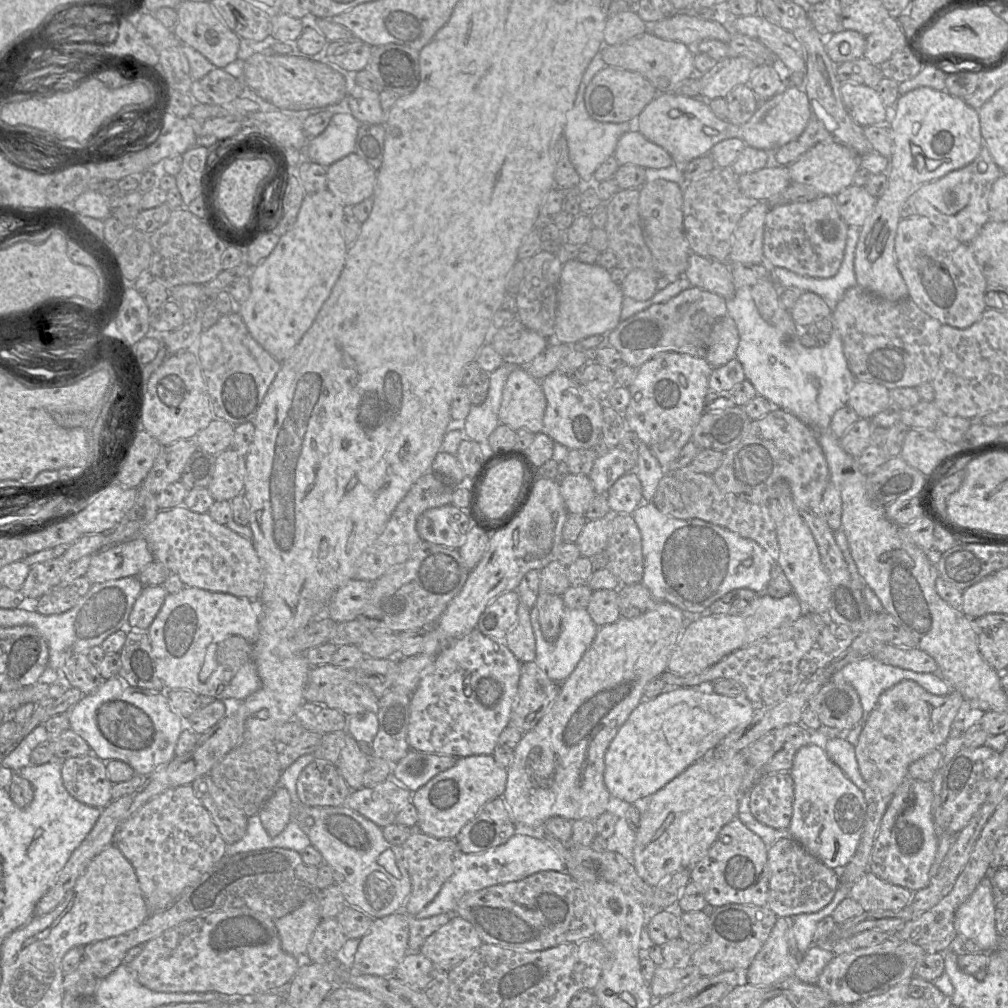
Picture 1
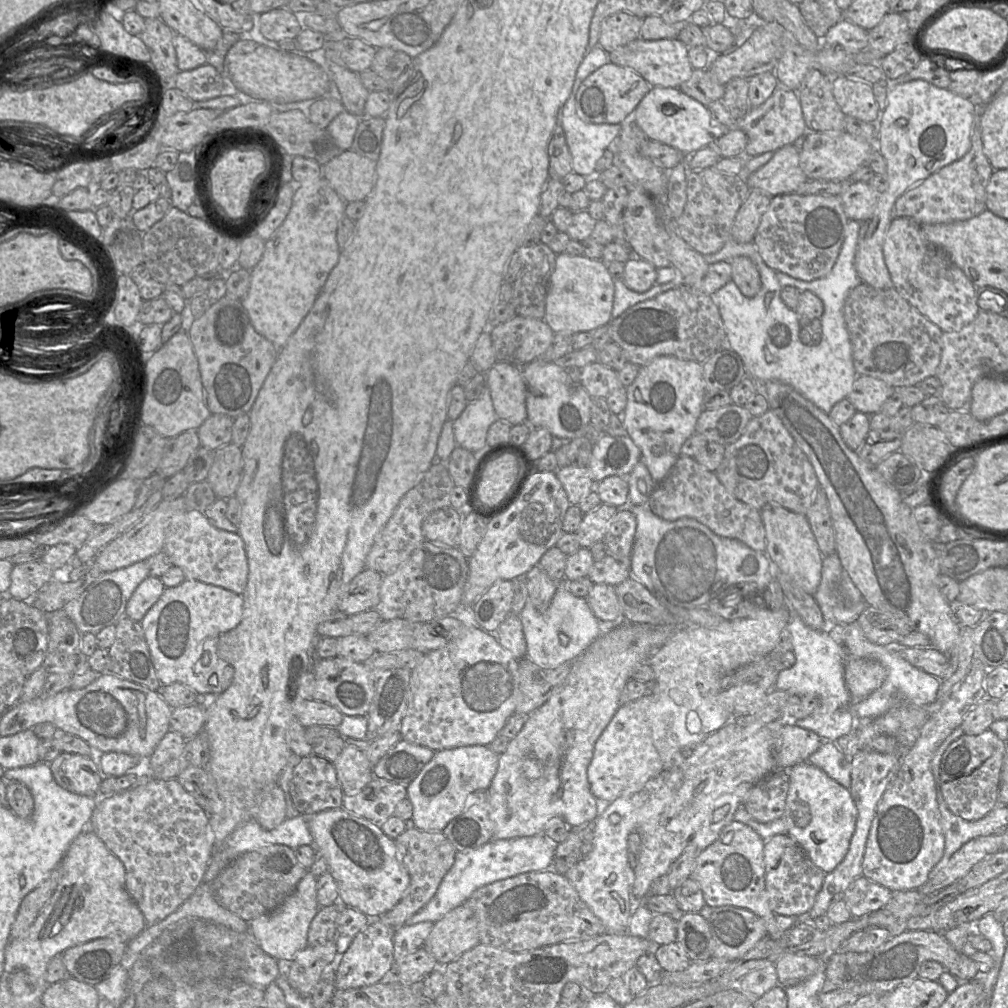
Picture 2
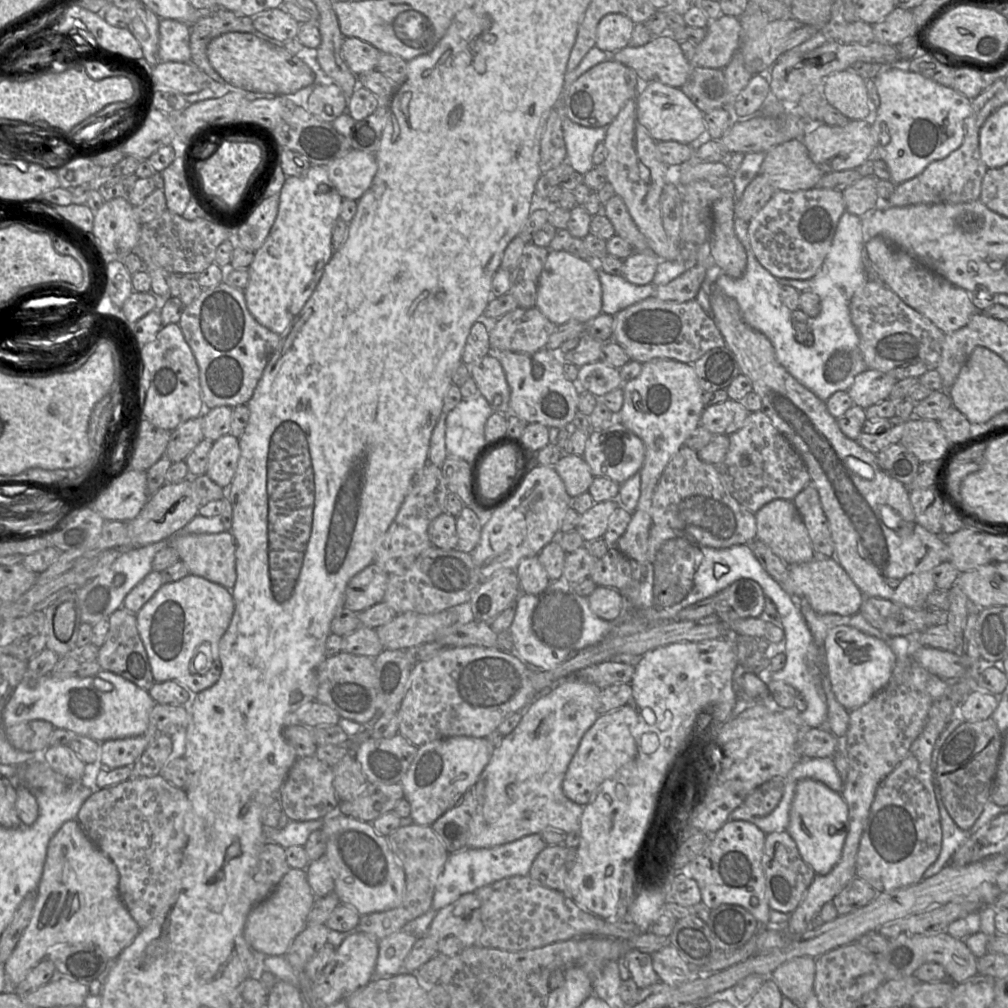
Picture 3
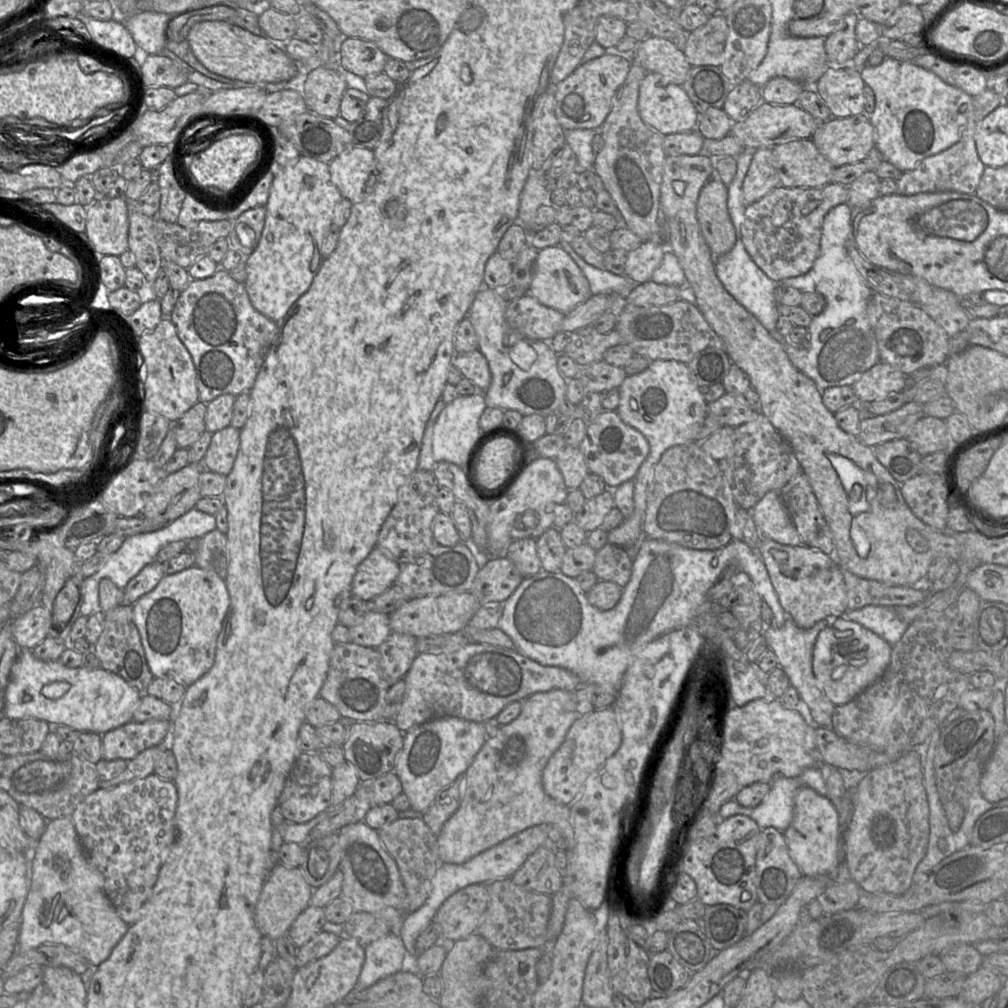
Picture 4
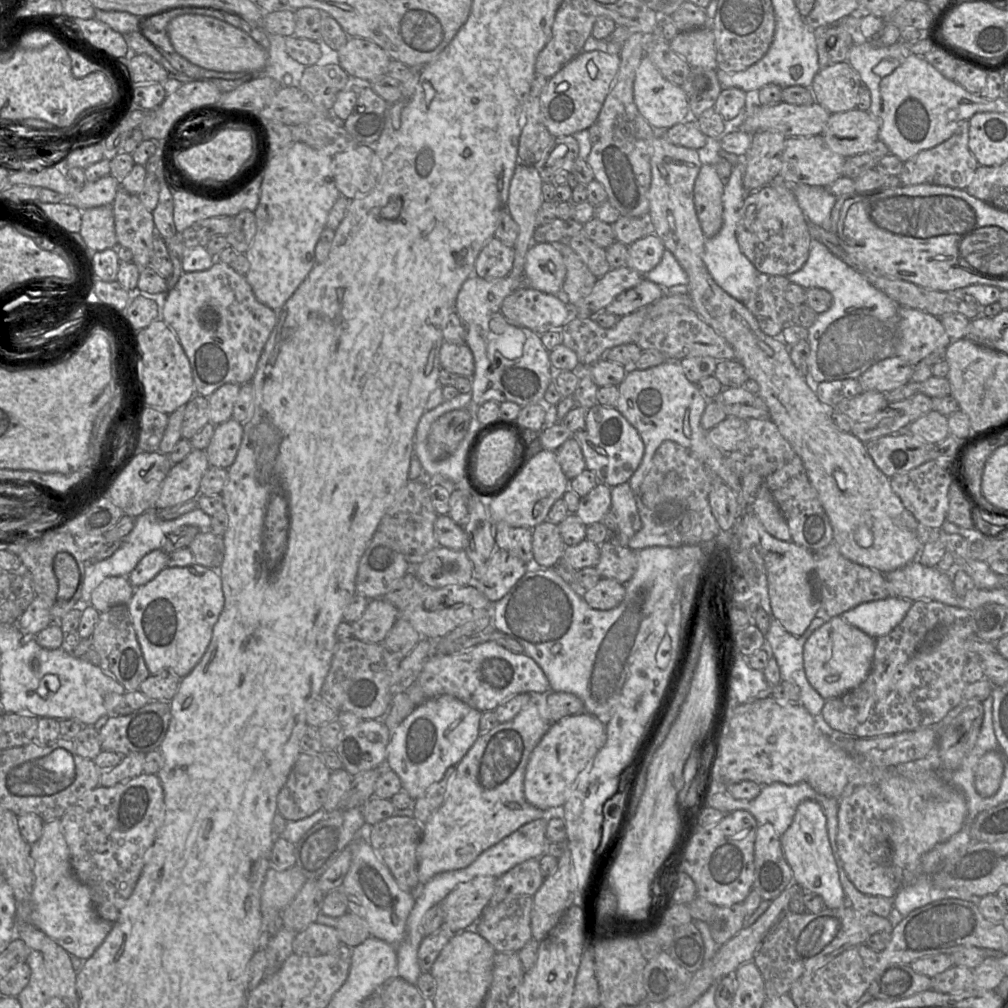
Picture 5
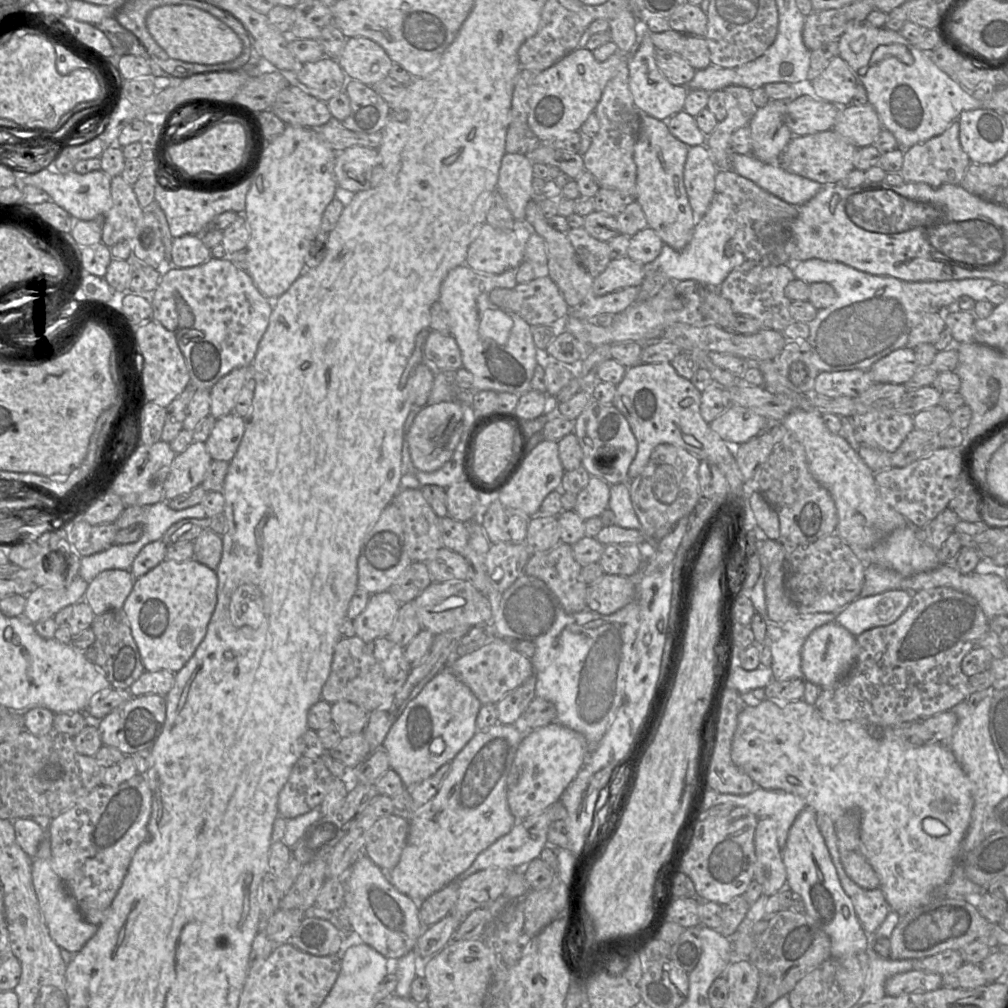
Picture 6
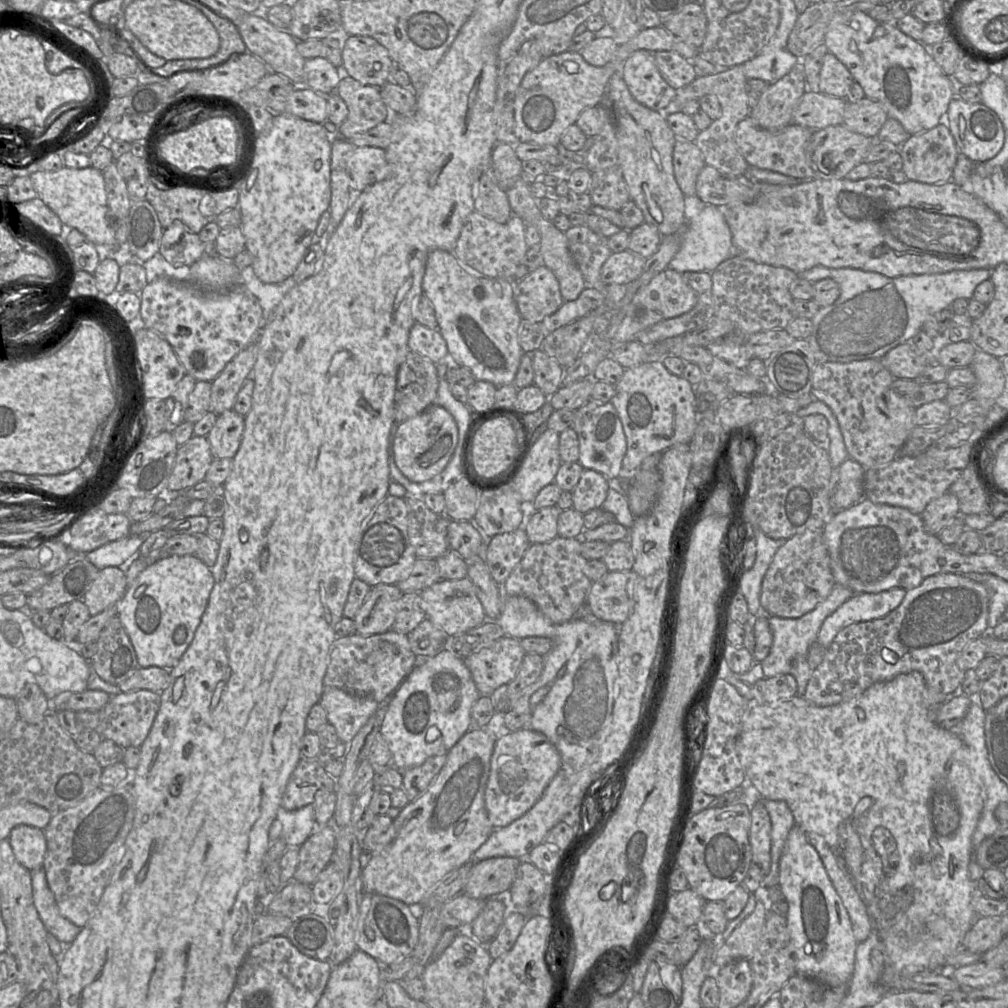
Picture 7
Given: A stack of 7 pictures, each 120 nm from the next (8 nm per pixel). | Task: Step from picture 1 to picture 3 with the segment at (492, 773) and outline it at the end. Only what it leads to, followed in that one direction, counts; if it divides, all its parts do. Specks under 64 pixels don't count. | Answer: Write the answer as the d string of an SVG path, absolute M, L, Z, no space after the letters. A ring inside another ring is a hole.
M468 736L450 737L419 746L401 781L414 823L431 827L440 816L457 805L465 792L478 781L493 749L486 738Z

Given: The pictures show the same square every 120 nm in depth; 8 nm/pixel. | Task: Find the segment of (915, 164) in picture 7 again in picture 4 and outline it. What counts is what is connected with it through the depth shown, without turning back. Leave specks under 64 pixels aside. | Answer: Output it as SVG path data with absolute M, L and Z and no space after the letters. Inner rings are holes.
M987 88L977 97L973 97L973 106L959 140L946 150L921 160L916 167L903 172L897 181L897 193L914 195L933 192L959 192L975 194L985 165L981 162L975 146L975 130L980 121L1003 103L1003 98Z

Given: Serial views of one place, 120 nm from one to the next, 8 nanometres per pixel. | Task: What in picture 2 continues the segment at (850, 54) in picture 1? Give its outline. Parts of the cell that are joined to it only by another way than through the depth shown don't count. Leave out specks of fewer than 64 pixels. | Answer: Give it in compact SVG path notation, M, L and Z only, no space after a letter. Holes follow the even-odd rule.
M842 18L821 40L822 45L840 45L847 52L859 52L868 48L868 31Z

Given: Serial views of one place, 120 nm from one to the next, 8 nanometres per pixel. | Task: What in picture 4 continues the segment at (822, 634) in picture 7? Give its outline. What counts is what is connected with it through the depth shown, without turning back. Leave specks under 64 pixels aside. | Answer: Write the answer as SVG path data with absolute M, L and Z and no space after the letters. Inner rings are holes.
M865 605L859 609L847 611L841 617L861 624L891 646L901 639L909 624L898 616L894 607L889 606Z

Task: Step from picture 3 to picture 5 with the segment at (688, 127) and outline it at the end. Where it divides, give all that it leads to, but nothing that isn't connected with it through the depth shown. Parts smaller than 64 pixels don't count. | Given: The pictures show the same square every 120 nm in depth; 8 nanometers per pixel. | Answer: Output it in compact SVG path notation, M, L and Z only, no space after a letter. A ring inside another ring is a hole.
M645 55L636 71L634 101L638 111L657 131L664 131L690 117L690 108L685 91L681 86L667 80Z

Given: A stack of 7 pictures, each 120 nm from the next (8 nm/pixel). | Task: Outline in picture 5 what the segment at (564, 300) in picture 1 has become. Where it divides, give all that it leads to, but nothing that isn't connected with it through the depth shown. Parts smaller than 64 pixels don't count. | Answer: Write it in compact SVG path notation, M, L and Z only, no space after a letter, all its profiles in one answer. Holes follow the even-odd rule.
M533 243L526 255L525 272L534 289L551 295L562 295L566 266L555 245Z

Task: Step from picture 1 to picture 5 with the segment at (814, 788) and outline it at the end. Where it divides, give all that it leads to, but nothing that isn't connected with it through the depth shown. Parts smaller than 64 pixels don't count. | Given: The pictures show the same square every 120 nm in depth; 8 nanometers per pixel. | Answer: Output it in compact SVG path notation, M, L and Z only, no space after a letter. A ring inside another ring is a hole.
M803 800L797 807L792 823L780 836L784 857L793 871L794 882L802 891L822 897L826 908L838 909L847 904L836 861L828 838L826 816L814 800Z

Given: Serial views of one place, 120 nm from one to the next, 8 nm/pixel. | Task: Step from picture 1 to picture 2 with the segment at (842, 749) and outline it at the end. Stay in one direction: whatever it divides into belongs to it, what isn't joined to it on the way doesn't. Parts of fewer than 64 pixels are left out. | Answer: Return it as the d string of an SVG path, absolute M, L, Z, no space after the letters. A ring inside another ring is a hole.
M824 740L806 762L823 770L843 787L850 788L851 761L847 760L833 741Z

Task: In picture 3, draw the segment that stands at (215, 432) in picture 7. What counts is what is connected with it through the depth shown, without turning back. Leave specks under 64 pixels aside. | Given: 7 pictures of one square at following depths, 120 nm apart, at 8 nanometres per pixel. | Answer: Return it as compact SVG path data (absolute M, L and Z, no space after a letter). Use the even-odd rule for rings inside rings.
M226 434L217 439L209 452L206 475L227 489L235 475L240 456L239 438Z

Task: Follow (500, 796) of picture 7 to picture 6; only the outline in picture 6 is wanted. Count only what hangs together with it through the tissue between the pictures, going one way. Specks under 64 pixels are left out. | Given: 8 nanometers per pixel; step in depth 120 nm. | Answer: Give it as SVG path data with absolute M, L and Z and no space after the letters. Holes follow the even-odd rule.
M558 722L528 731L517 749L507 779L507 801L517 821L536 815L559 802L586 759L585 737Z

